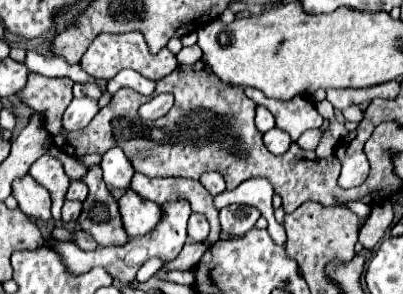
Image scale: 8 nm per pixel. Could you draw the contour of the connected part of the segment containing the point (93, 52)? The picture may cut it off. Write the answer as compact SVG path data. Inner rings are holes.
M134 30L134 32L126 32L126 34L100 34L84 52L80 66L92 78L102 78L102 80L110 80L124 68L132 68L132 70L140 72L142 76L146 76L148 80L158 80L158 78L170 74L178 66L178 62L176 62L176 56L168 48L162 48L158 54L152 54L142 32Z

